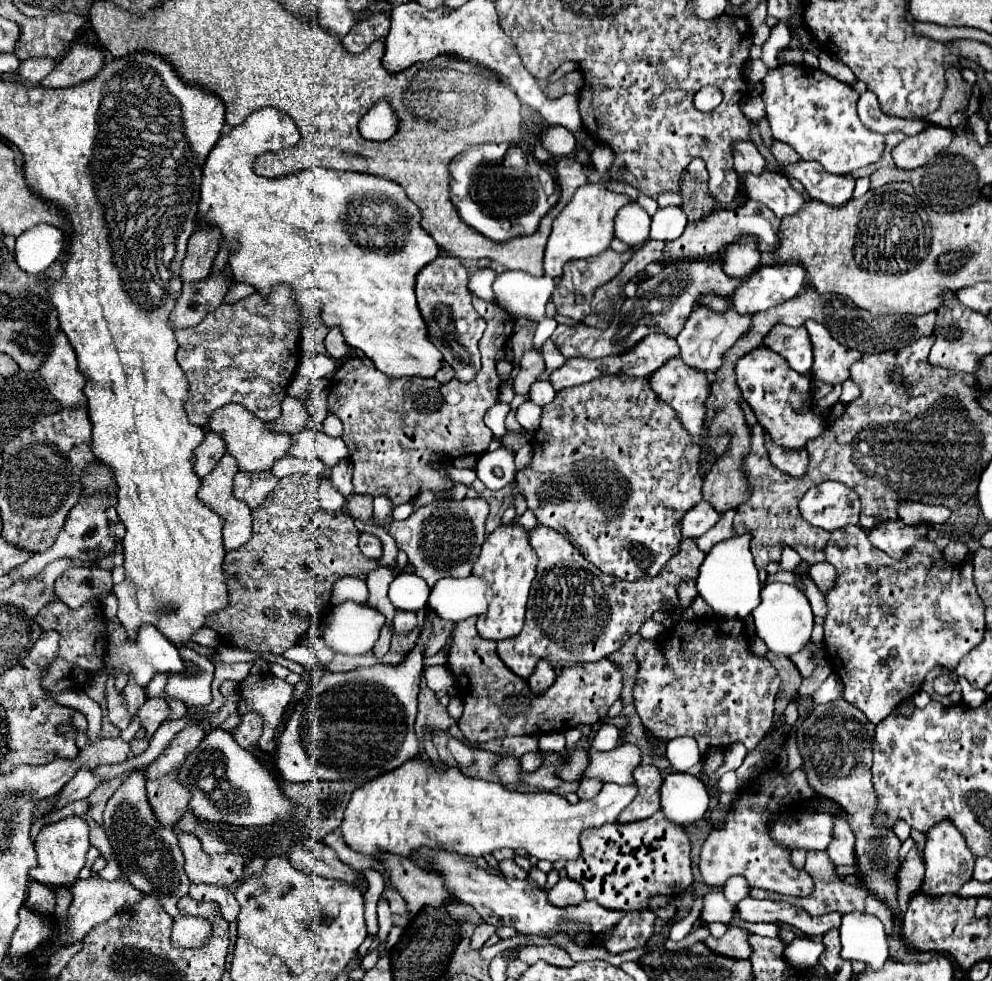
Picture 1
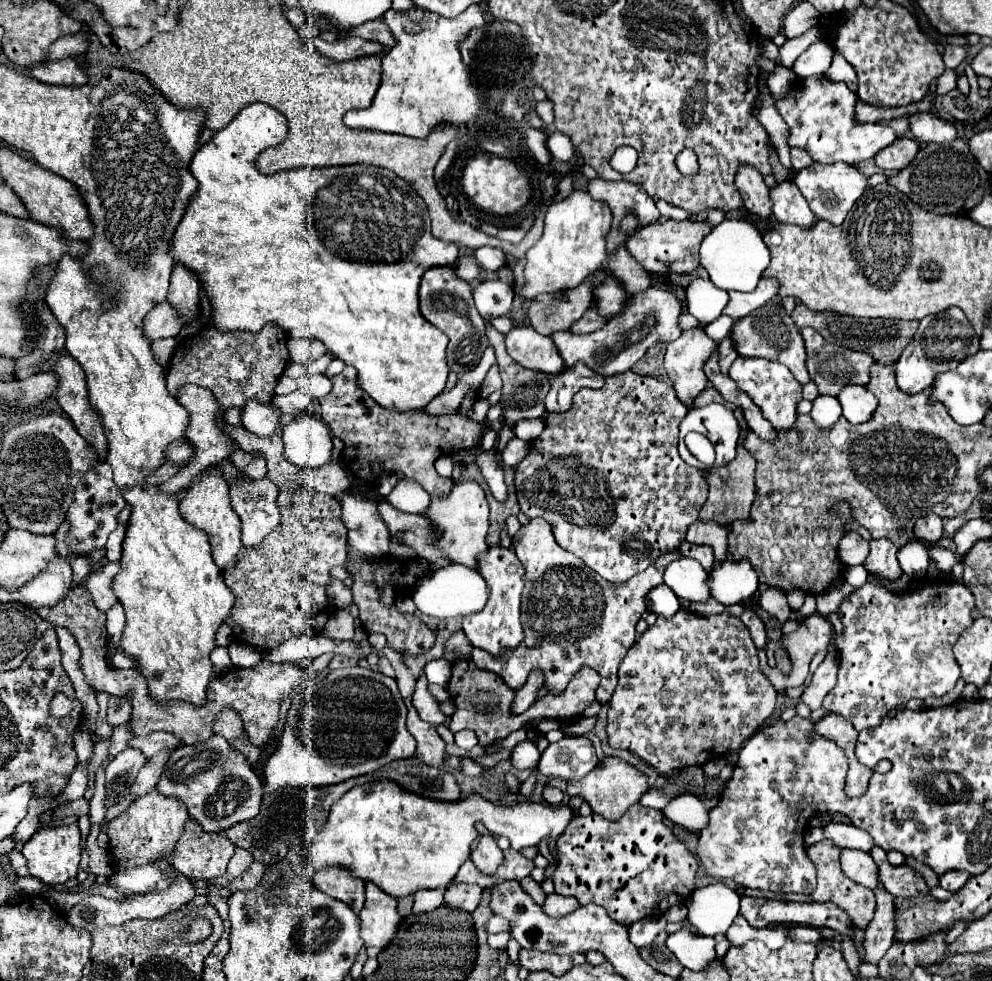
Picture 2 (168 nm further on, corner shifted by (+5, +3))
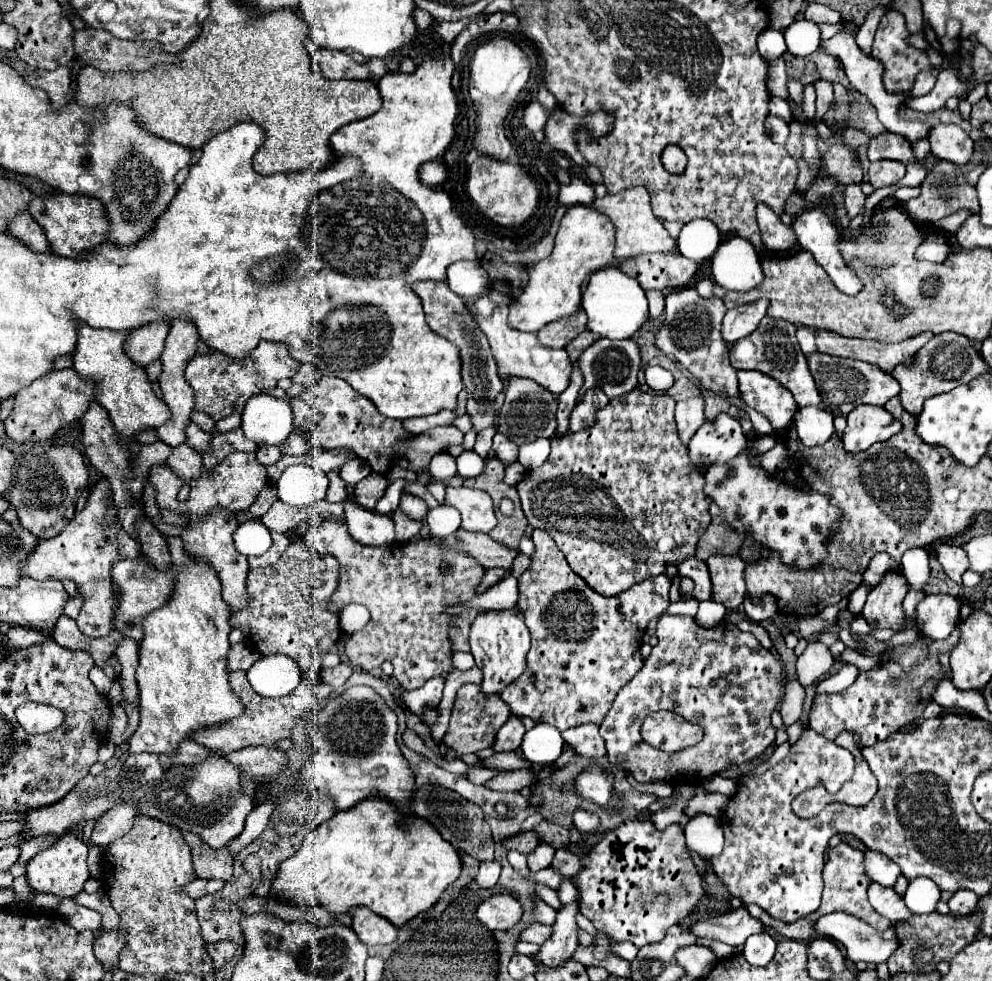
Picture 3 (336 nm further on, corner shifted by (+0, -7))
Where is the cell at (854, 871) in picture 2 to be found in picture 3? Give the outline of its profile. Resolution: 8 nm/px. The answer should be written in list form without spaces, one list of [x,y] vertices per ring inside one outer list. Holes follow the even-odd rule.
[[[871,882],[871,886],[869,886],[869,902],[879,914],[889,918],[893,924],[907,922],[913,916],[913,912],[905,906],[903,898],[897,896],[893,888],[879,886],[877,882]]]

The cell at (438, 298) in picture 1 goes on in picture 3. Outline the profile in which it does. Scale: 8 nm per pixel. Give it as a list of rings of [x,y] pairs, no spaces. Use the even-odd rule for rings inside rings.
[[[437,280],[415,282],[411,286],[411,290],[423,302],[423,310],[425,310],[425,318],[427,318],[429,328],[459,346],[461,360],[463,360],[461,376],[463,376],[465,390],[467,390],[467,414],[471,418],[473,430],[481,432],[485,428],[497,428],[495,400],[497,400],[499,392],[503,390],[503,380],[497,374],[497,366],[495,366],[495,360],[489,352],[491,348],[489,348],[485,334],[475,326],[475,322],[471,320],[471,314],[463,306],[463,300],[455,292],[449,290],[447,282],[437,282]]]

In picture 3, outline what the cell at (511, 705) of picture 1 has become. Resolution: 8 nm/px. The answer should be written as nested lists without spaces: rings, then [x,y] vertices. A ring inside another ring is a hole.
[[[465,684],[457,690],[453,712],[451,712],[451,722],[449,722],[449,728],[443,736],[443,744],[447,748],[453,748],[457,752],[457,756],[471,754],[471,752],[477,752],[483,748],[491,748],[495,734],[507,722],[507,718],[509,718],[509,706],[499,696],[487,698],[479,690],[477,684]]]

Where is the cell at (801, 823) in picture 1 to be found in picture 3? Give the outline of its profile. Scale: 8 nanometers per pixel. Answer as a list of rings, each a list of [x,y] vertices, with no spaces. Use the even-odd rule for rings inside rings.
[[[867,850],[865,864],[867,864],[867,874],[871,874],[873,882],[877,882],[881,886],[895,886],[897,878],[901,876],[899,866],[895,866],[895,862],[883,858],[883,854],[875,854],[875,852]]]

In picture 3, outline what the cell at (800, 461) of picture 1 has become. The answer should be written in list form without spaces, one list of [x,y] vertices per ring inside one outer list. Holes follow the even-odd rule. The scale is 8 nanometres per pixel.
[[[695,288],[667,292],[665,314],[659,330],[655,332],[655,348],[681,362],[701,382],[701,388],[739,398],[737,370],[729,364],[729,348],[727,342],[723,342],[721,338],[721,322],[725,310],[727,308],[717,294],[703,298],[697,294]]]

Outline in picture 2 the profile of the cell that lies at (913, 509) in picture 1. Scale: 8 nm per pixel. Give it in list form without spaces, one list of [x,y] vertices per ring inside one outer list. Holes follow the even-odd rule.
[[[928,514],[916,520],[914,524],[914,536],[922,542],[936,542],[942,538],[942,530],[944,530],[944,520],[936,514]]]

